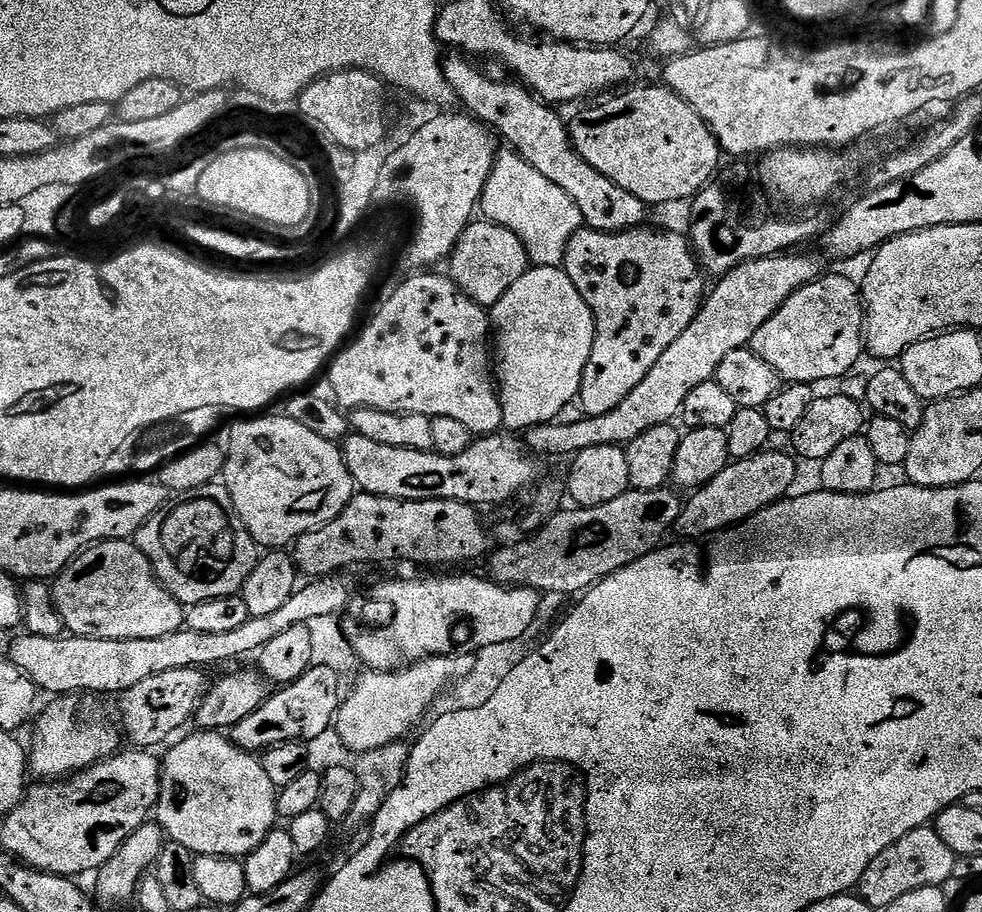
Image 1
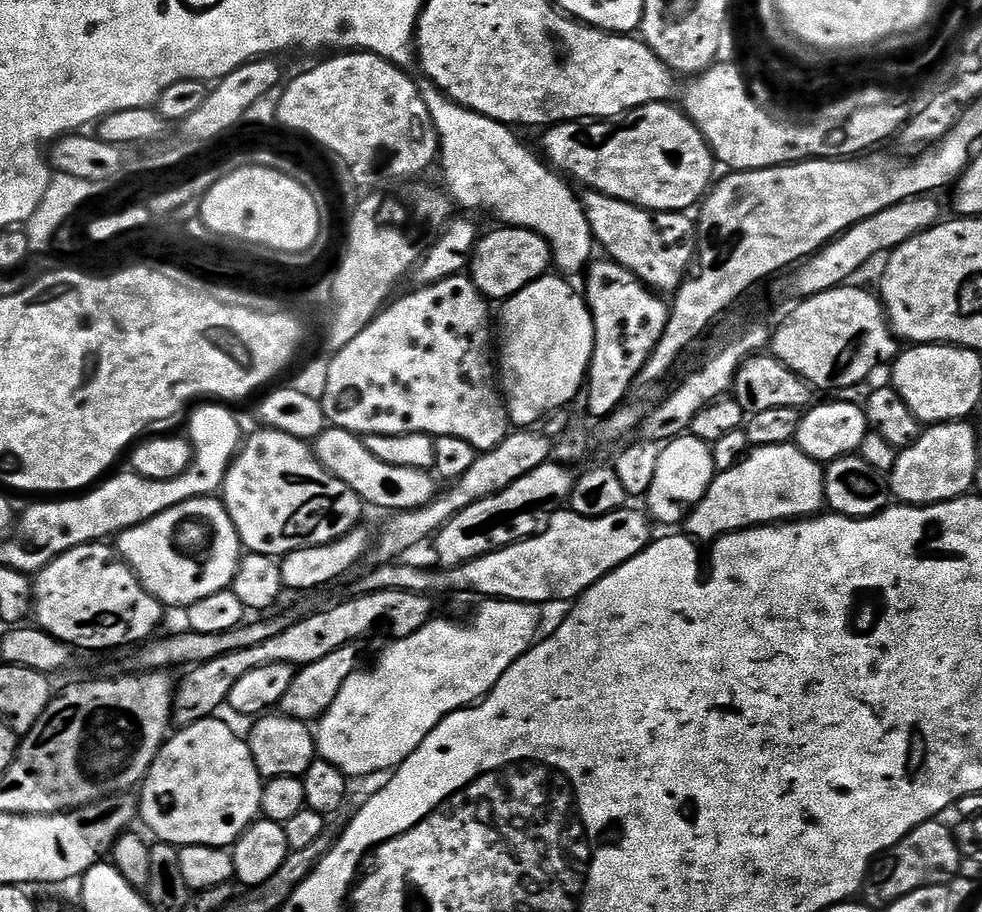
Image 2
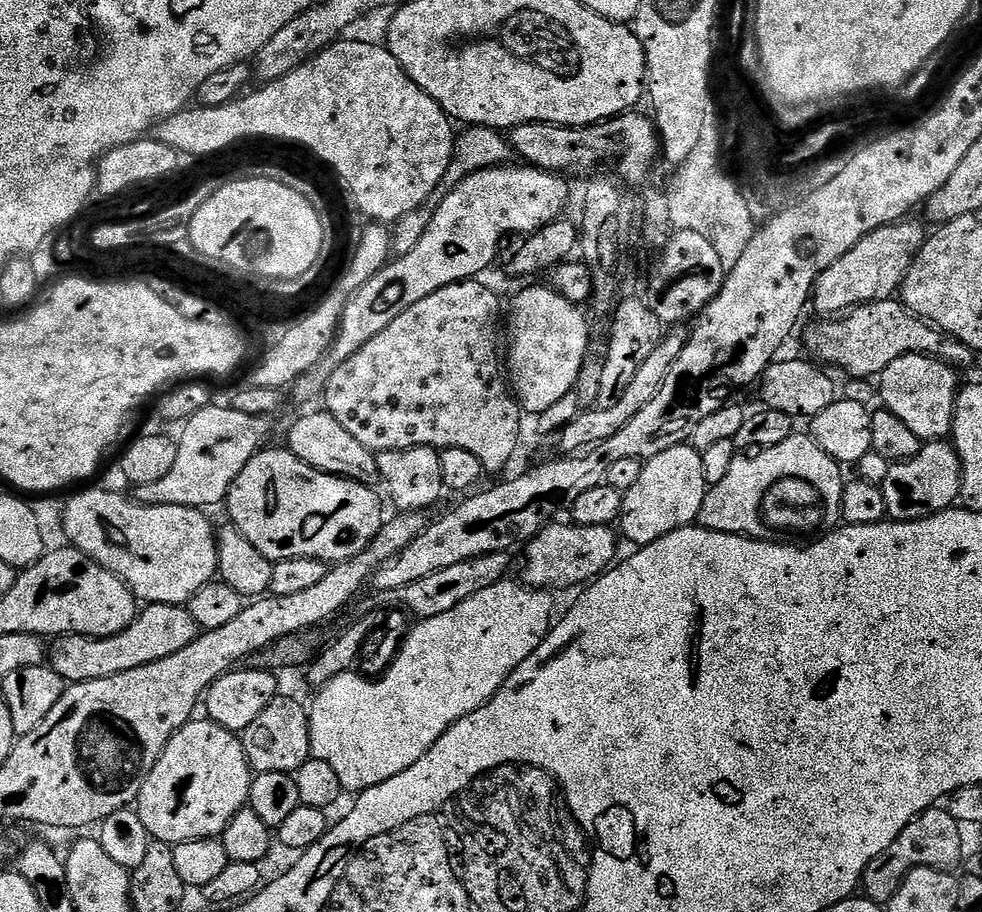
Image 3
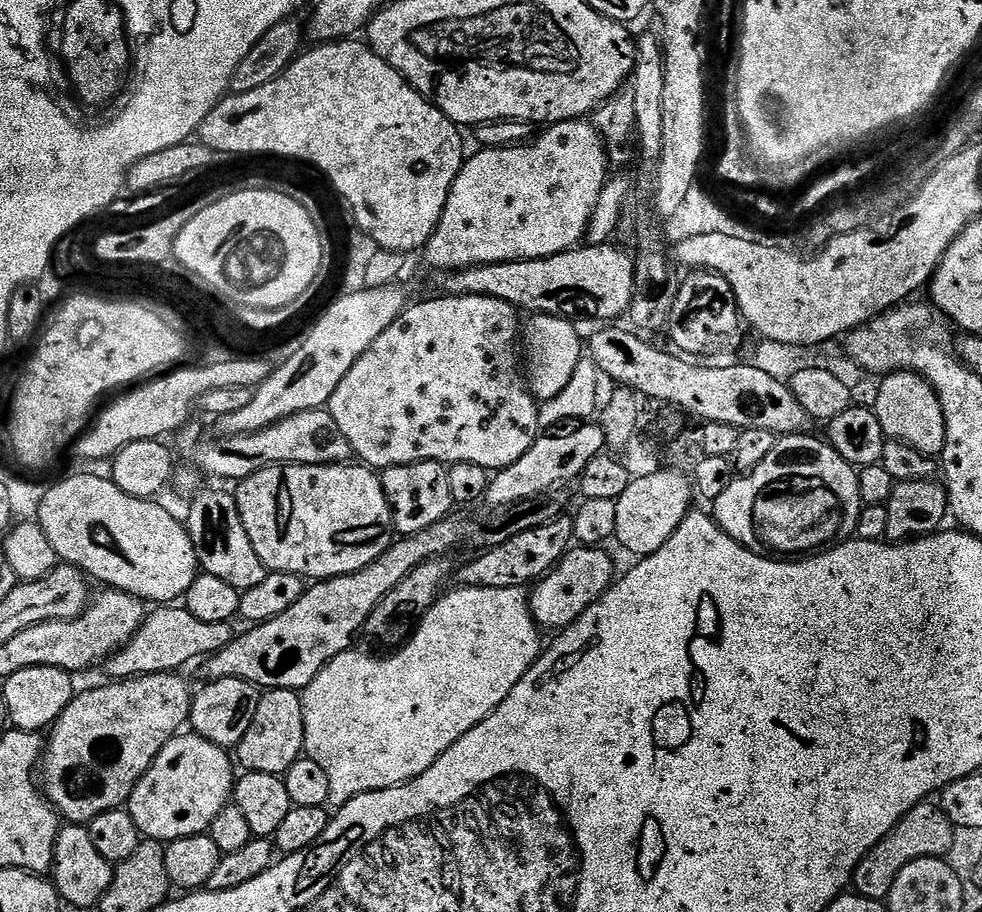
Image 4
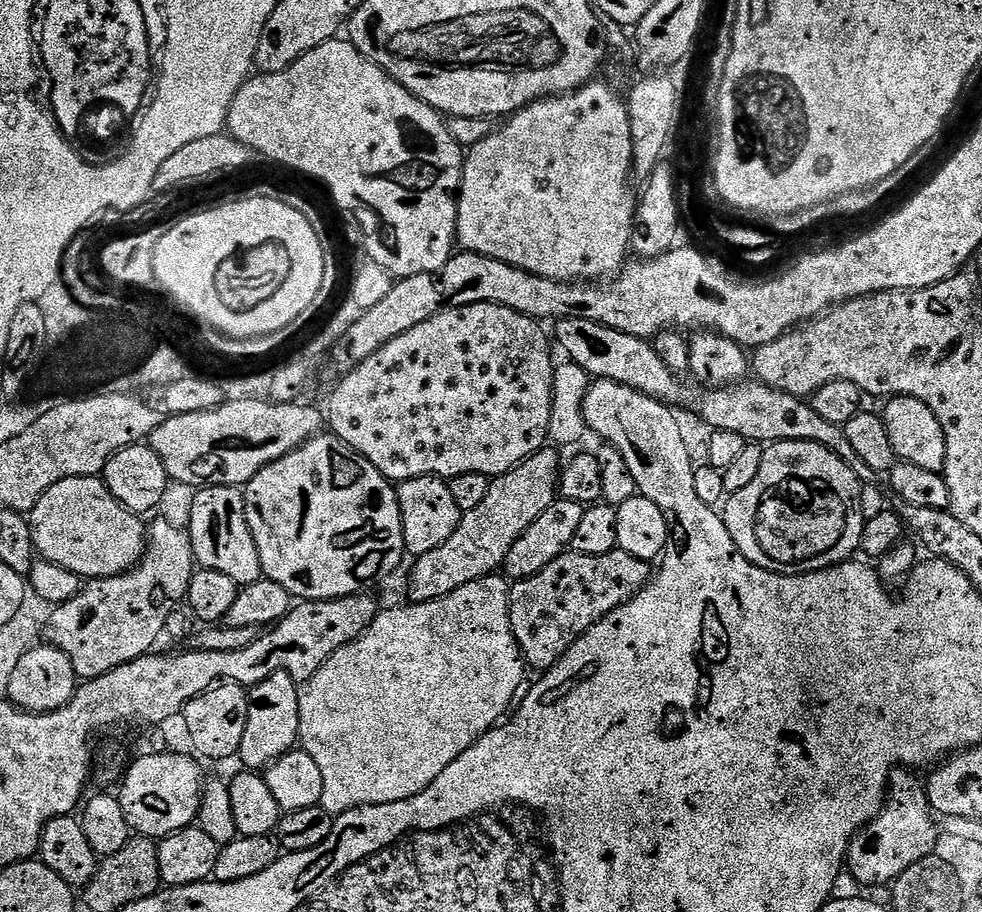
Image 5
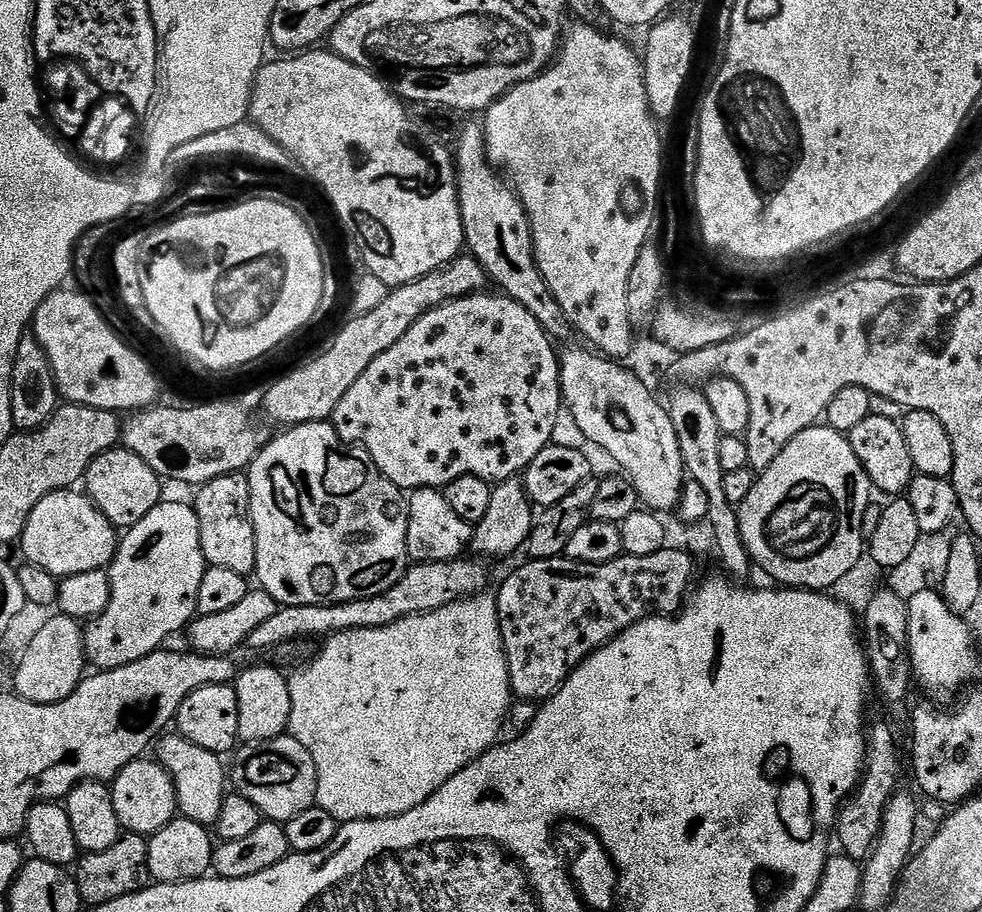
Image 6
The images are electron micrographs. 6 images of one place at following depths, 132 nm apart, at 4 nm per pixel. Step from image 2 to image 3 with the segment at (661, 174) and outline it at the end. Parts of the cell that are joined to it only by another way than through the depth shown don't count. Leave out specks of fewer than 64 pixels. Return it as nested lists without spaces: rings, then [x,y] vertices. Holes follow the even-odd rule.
[[[625,114],[617,116],[615,120],[607,121],[603,124],[594,124],[586,128],[564,128],[561,124],[543,124],[542,122],[530,122],[529,124],[519,124],[511,129],[510,143],[512,151],[517,157],[521,156],[525,165],[533,168],[540,168],[544,172],[554,172],[557,174],[569,174],[568,172],[588,172],[591,173],[595,164],[600,164],[603,160],[612,159],[616,163],[615,171],[619,179],[625,185],[640,184],[648,176],[648,167],[652,164],[655,156],[659,157],[662,152],[662,143],[656,131],[655,123],[644,116],[637,114]]]

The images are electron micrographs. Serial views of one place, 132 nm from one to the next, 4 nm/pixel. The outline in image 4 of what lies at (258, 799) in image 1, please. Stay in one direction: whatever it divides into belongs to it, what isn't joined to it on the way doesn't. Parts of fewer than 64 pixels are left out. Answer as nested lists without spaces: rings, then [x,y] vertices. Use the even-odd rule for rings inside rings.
[[[178,734],[170,742],[166,742],[166,746],[162,746],[158,758],[154,758],[151,770],[140,779],[138,786],[134,786],[132,797],[127,802],[126,811],[131,814],[141,837],[167,842],[187,836],[203,836],[211,829],[214,818],[218,818],[218,814],[222,814],[222,810],[229,807],[233,799],[233,757],[206,738],[195,734],[184,735]]]

